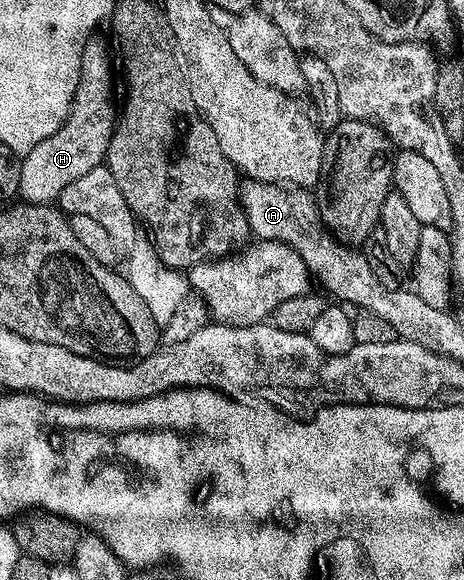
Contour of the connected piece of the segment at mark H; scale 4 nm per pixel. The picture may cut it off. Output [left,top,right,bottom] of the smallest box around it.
[18,34,118,204]

